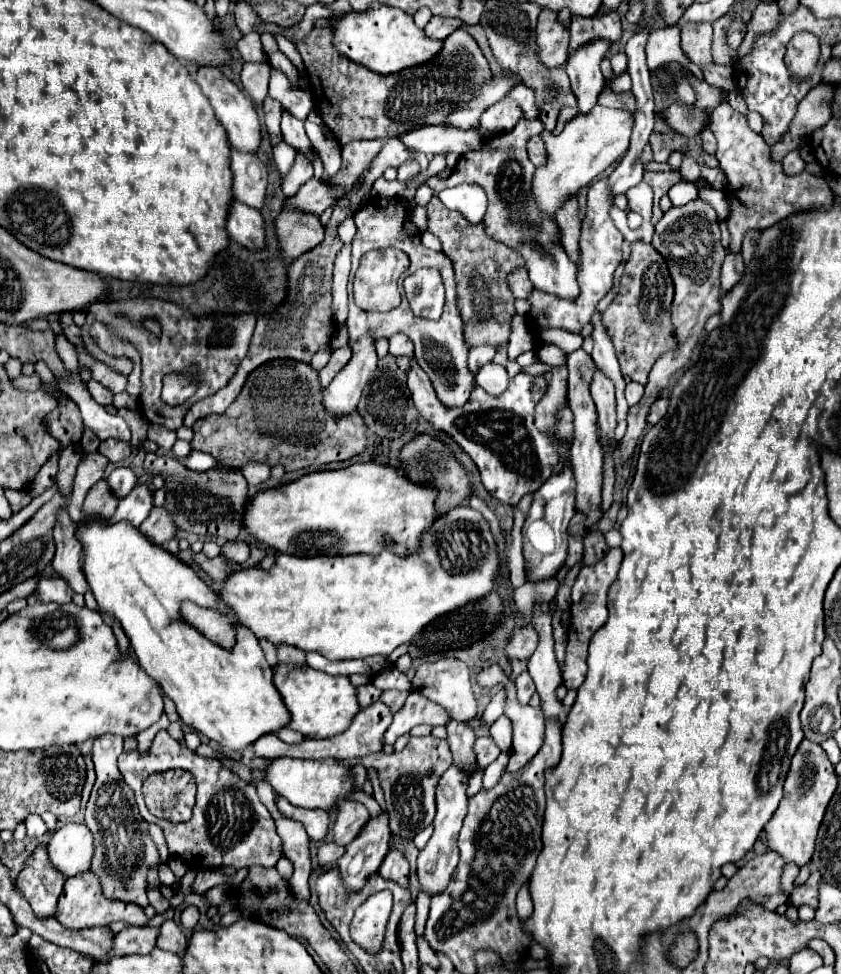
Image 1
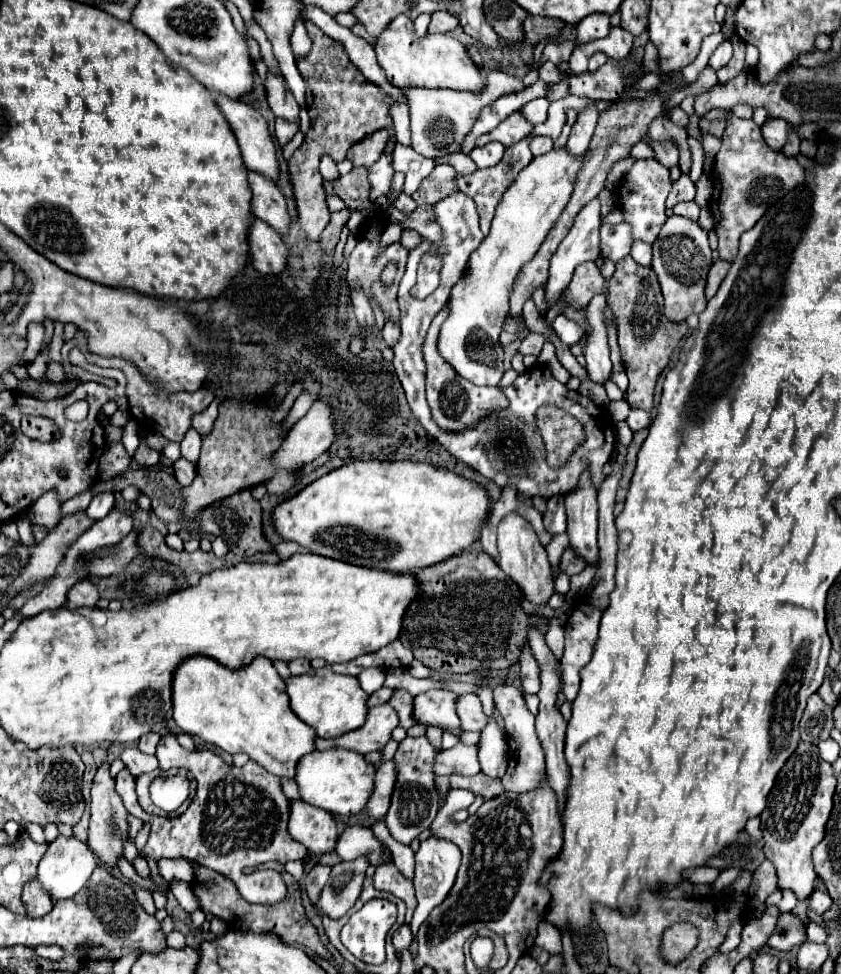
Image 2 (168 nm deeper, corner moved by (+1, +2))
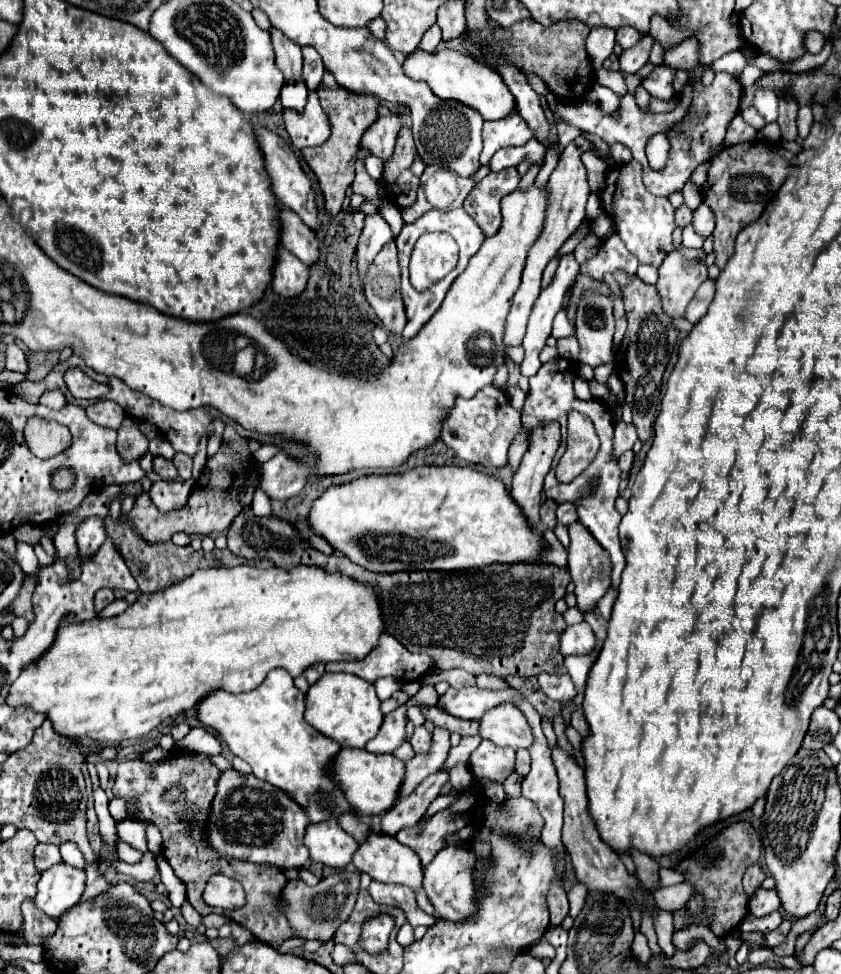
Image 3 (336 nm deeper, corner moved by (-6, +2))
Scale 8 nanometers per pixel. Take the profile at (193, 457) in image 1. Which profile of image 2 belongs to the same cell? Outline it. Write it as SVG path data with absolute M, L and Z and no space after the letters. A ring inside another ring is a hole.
M177 459L177 463L175 463L175 477L177 477L177 481L183 485L183 487L187 487L187 485L191 485L193 483L193 479L195 479L195 475L197 475L197 467L191 463L191 461L187 461L187 459Z

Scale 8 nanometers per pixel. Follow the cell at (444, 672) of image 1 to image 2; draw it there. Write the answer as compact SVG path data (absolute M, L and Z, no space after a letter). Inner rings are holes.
M465 693L457 697L457 715L461 719L463 731L481 731L487 723L487 717L481 709L481 701L475 693Z

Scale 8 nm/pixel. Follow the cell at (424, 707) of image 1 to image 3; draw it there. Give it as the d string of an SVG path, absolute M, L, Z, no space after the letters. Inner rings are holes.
M466 687L466 689L448 689L440 697L440 703L454 717L480 719L488 709L492 709L496 705L516 703L522 699L524 699L524 695L516 687L508 687L508 689L500 689L500 691Z

